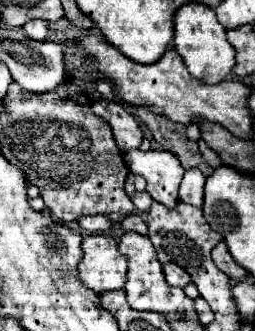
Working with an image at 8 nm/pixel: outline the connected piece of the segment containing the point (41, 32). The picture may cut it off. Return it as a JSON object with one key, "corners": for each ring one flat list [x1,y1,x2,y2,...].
{"corners":[[33,19,33,21,29,21,29,23,23,25,23,33,25,33,29,39,45,41,45,37,47,37,47,21,43,21,43,19]]}

